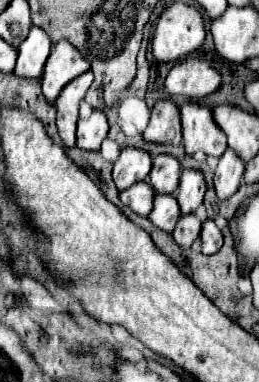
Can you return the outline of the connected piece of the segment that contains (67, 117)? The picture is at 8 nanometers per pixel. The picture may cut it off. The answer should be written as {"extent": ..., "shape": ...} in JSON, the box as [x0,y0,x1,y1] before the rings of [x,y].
{"extent":[56,72,92,148],"shape":[[[84,72],[84,76],[74,78],[56,100],[58,110],[58,132],[66,148],[72,148],[76,144],[76,120],[78,120],[78,106],[86,94],[86,90],[92,84],[92,72]]]}

